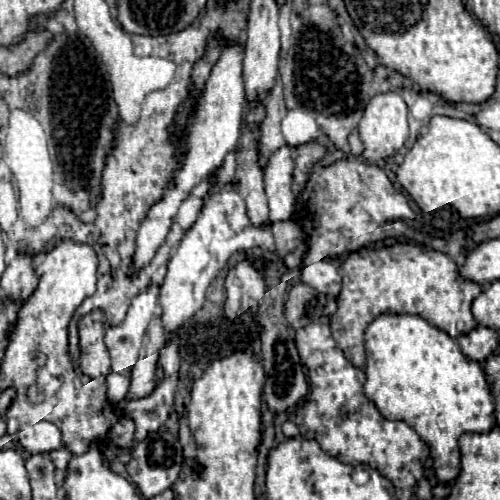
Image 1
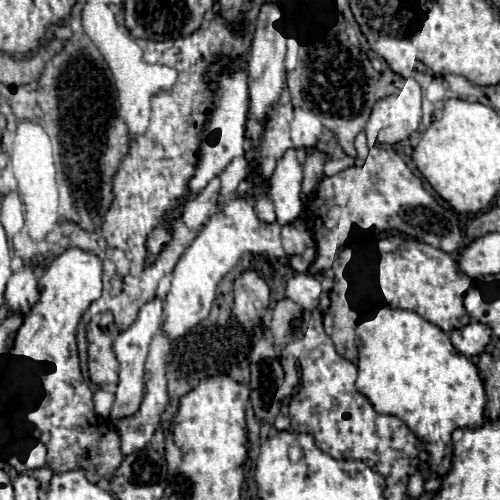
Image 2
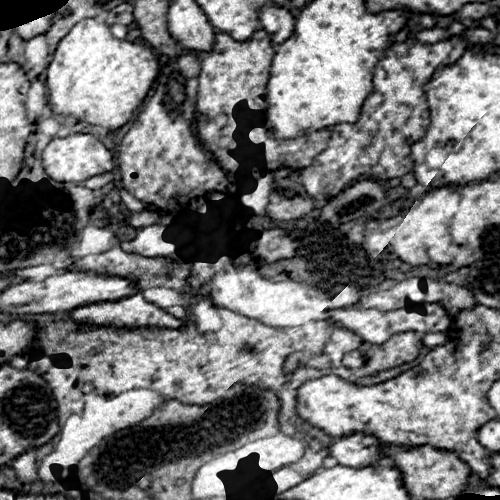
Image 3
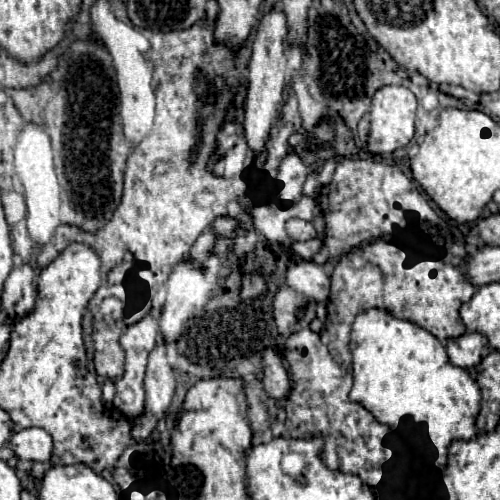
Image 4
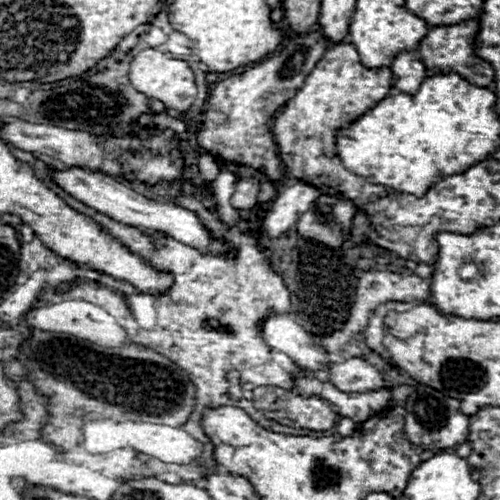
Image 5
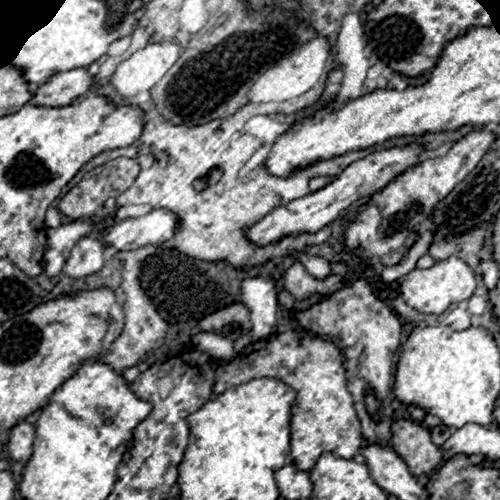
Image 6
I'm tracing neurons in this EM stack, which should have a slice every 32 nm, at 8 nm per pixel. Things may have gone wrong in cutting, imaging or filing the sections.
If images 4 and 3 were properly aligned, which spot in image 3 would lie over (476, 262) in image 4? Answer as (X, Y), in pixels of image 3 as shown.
(190, 38)

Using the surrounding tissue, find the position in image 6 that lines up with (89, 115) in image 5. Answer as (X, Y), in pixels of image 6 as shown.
(455, 206)

